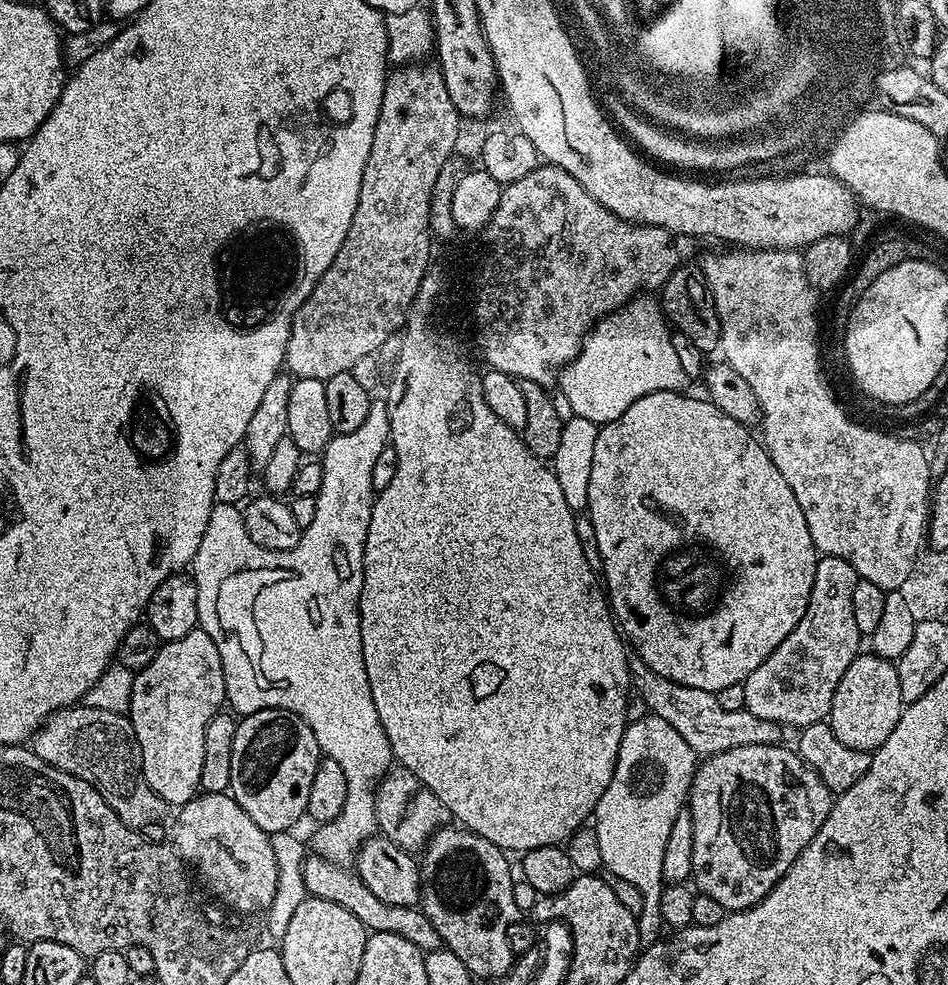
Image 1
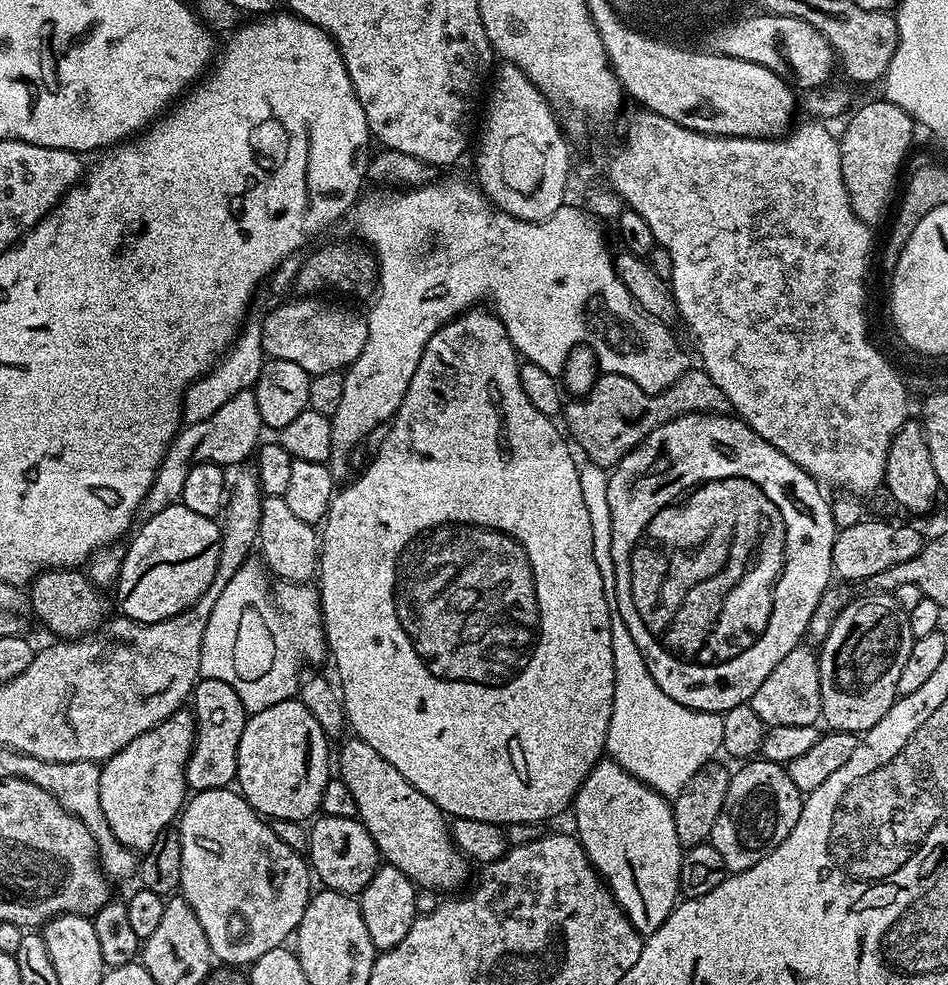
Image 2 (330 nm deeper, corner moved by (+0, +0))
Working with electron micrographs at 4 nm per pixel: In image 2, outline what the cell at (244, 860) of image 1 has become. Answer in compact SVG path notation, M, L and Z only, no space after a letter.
M231 787L195 793L185 803L178 817L178 831L182 842L182 878L180 879L178 892L194 910L194 914L198 916L198 923L206 934L206 942L210 942L210 950L213 957L224 966L251 966L255 960L262 958L262 954L266 954L266 950L274 950L281 947L286 934L296 931L296 927L302 922L302 914L306 910L308 901L314 892L314 887L312 888L314 876L310 871L309 861L299 851L291 849L286 842L282 842L282 839L278 838L272 829L271 823L260 813L255 812L246 803L239 791L233 790Z

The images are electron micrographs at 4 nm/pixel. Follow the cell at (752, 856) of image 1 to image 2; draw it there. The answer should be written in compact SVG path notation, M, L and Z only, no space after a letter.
M753 758L741 763L740 768L731 773L732 781L726 790L726 802L722 802L722 810L718 814L718 822L714 822L714 830L710 843L716 847L718 854L722 854L722 862L726 862L729 873L745 872L753 868L766 854L770 854L794 830L794 822L798 822L798 814L802 803L802 794L794 782L790 782L787 767L775 764L763 758Z

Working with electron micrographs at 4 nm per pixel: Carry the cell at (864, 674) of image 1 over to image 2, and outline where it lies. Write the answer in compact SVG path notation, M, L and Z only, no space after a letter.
M873 592L871 594L861 595L854 602L850 602L850 606L846 606L846 610L842 610L842 614L838 614L838 618L834 622L830 634L824 639L824 643L818 652L820 658L820 685L822 686L822 706L820 710L823 723L828 723L827 727L831 729L831 731L863 734L869 732L878 722L882 722L886 710L890 710L892 703L898 699L896 694L898 690L898 677L901 676L902 669L906 666L906 658L910 658L912 641L912 631L910 630L908 612L902 606L898 606L896 597L891 592Z

